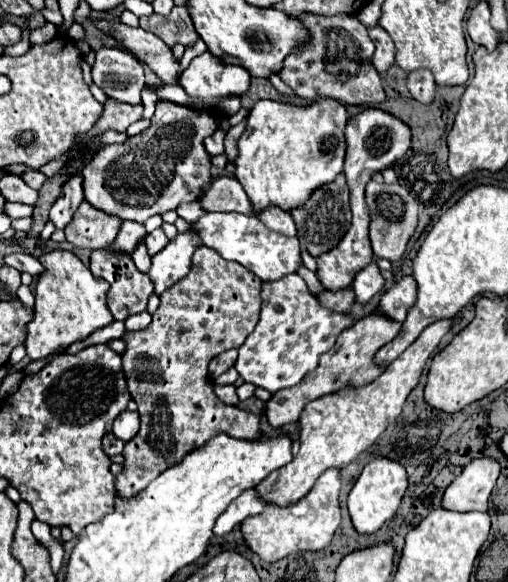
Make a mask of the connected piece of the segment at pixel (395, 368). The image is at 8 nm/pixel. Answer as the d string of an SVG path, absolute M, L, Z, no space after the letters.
M437 320L431 326L427 326L421 336L397 358L393 360L387 370L373 380L367 386L345 386L333 394L325 394L313 402L309 402L301 412L301 448L299 454L281 470L275 470L257 486L259 494L277 506L287 506L309 494L309 490L315 486L317 478L327 468L345 468L349 462L353 462L363 450L367 450L383 432L385 428L395 422L401 416L403 404L409 396L409 392L419 384L419 378L423 374L423 366L431 358L433 350L439 346L441 338L451 330L453 320Z

